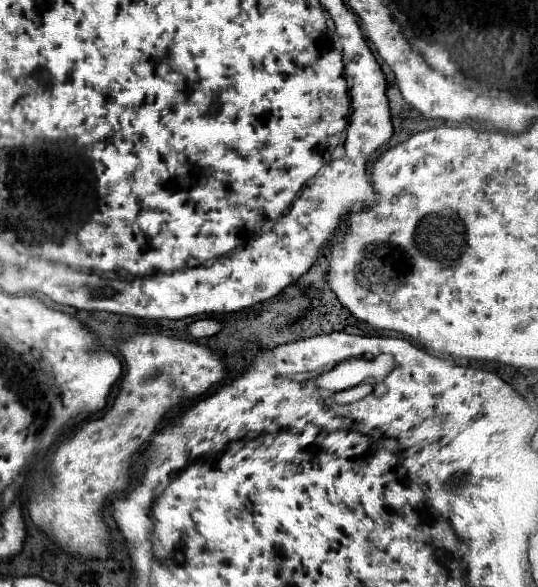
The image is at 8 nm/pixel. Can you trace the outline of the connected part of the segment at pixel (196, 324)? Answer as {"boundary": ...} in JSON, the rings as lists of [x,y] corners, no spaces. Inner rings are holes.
{"boundary":[[[198,319],[198,321],[192,321],[190,327],[188,327],[188,333],[194,337],[194,339],[202,339],[202,337],[212,337],[220,331],[220,323],[216,319]]]}

